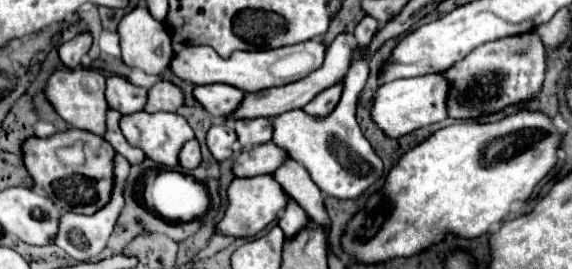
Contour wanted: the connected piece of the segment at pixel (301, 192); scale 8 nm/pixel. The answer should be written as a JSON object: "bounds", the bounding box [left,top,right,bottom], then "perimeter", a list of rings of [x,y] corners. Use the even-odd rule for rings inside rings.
{"bounds":[274,159,330,237],"perimeter":[[[294,159],[286,161],[286,165],[282,165],[282,169],[274,171],[274,179],[286,187],[286,193],[290,193],[290,197],[306,211],[306,215],[324,229],[326,237],[330,235],[330,217],[324,205],[324,195],[318,189],[318,185],[314,185],[314,181],[310,179],[306,167],[302,167],[300,163],[296,163]]]}

